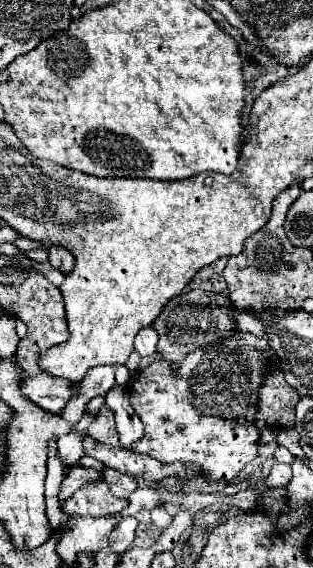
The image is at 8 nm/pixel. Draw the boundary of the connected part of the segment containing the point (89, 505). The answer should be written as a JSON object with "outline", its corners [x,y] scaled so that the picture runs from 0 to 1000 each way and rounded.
{"outline":[[[335,849],[316,856],[278,856],[233,870],[201,887],[214,908],[348,908],[387,901],[412,887],[406,877],[367,877]]]}

